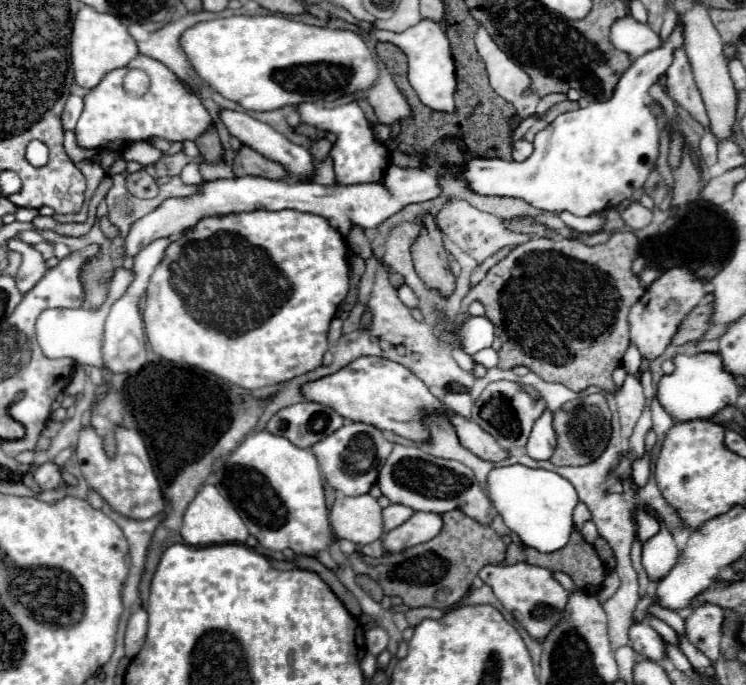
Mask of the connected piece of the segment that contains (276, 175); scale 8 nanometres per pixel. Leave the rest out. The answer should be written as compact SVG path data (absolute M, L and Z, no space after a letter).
M243 146L233 160L233 172L235 176L261 176L261 178L269 178L269 180L283 180L289 176L289 172L273 162L263 158L259 152L251 150L249 146Z

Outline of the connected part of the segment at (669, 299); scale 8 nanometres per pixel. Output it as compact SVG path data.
M673 266L667 272L661 274L659 280L655 280L647 292L639 298L639 302L629 312L629 334L631 344L637 346L643 358L653 362L659 358L665 348L671 344L673 336L677 334L677 328L685 320L685 316L699 306L707 298L707 282L699 280L691 268L687 266Z

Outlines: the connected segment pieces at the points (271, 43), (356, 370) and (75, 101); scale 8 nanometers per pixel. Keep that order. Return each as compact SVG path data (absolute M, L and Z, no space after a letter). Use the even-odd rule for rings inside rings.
M281 14L267 16L229 16L195 24L181 38L181 48L187 54L195 72L221 96L241 104L245 110L277 110L297 106L301 102L333 102L345 94L367 92L379 82L379 64L363 38L351 30L319 28Z
M361 356L335 374L305 382L301 386L301 394L309 402L333 408L347 420L371 424L379 430L389 430L415 442L429 438L425 426L421 424L423 412L431 412L441 406L439 398L435 398L415 374L401 364L379 356Z
M69 96L67 104L65 104L65 110L63 110L63 116L61 116L65 130L73 130L77 126L77 120L83 112L83 106L85 104L83 104L81 96Z

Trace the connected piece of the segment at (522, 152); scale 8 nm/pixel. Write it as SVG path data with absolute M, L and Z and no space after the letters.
M517 140L517 142L513 144L513 160L523 162L523 160L527 160L531 154L533 154L533 144L531 144L531 142L527 142L527 140Z

